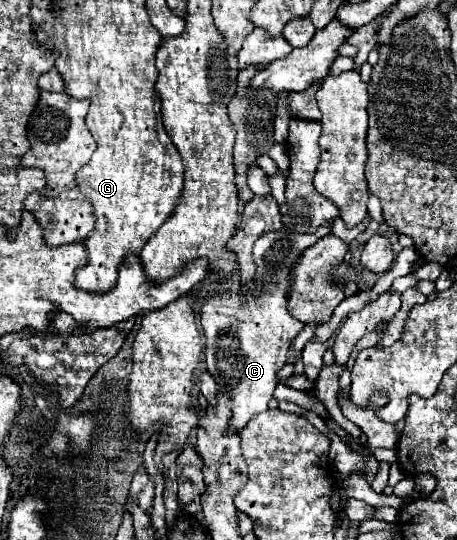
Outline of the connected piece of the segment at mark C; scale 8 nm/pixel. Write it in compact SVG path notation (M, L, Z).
M327 226L319 228L315 234L295 234L285 228L267 232L253 246L253 260L257 266L253 282L235 294L213 296L201 306L205 364L221 392L229 392L231 424L237 434L253 416L269 410L273 390L281 382L277 372L289 362L291 344L303 328L303 324L287 312L287 278L291 264L327 232Z

